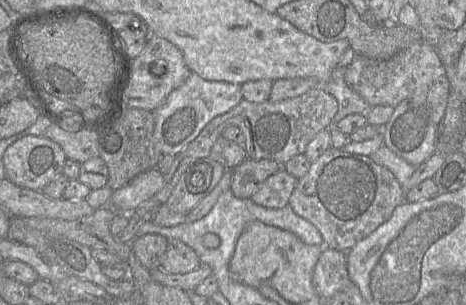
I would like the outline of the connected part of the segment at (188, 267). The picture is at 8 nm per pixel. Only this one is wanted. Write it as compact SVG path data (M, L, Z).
M167 239L167 250L160 269L169 274L186 274L194 271L200 265L200 259L195 251L178 239Z

